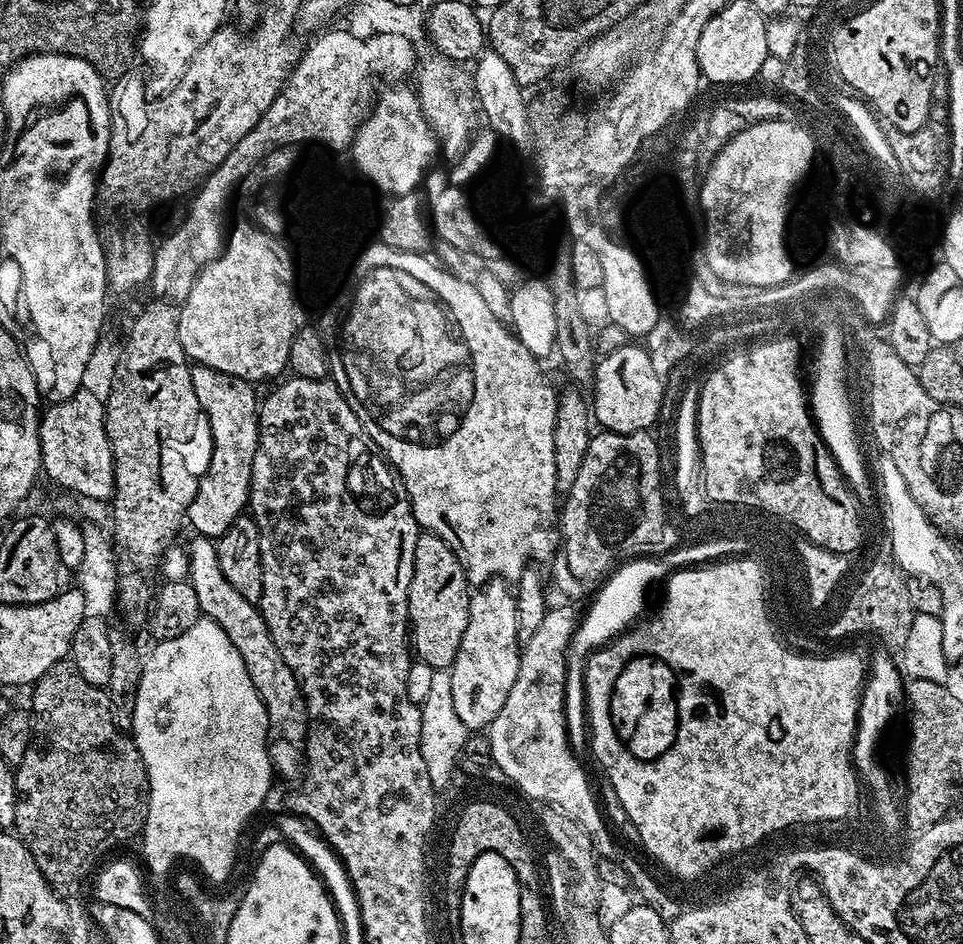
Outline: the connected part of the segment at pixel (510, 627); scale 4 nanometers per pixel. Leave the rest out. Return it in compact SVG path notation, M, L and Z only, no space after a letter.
M497 578L479 585L471 593L468 601L466 634L462 634L458 654L450 669L452 674L450 691L454 693L454 710L470 730L487 729L488 725L494 722L498 710L502 710L506 697L510 694L510 686L514 686L514 678L518 678L521 649L522 645L516 629L516 598L509 581Z

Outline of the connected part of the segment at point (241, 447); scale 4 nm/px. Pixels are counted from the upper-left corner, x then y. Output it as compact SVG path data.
M196 366L192 370L192 381L194 382L194 392L198 394L198 402L200 403L200 408L205 414L208 415L208 421L212 427L212 457L210 458L210 466L206 470L206 474L200 478L200 488L196 491L196 497L194 502L188 508L188 514L186 517L187 523L190 525L192 523L192 532L199 534L201 536L207 536L209 538L218 538L230 528L237 518L242 515L242 513L249 507L250 504L250 493L252 490L252 459L256 453L257 448L260 447L260 433L262 431L260 426L260 421L258 419L258 396L256 400L257 390L251 383L245 380L240 380L238 377L231 376L226 370L221 370L214 368L215 366Z

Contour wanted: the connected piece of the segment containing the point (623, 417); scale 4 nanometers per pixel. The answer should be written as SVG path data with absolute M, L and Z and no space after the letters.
M629 342L605 355L597 363L594 389L596 393L590 396L590 408L594 413L594 420L601 429L610 432L643 432L651 429L651 424L660 416L660 407L664 404L665 381L654 372L647 347L639 348L639 343Z

